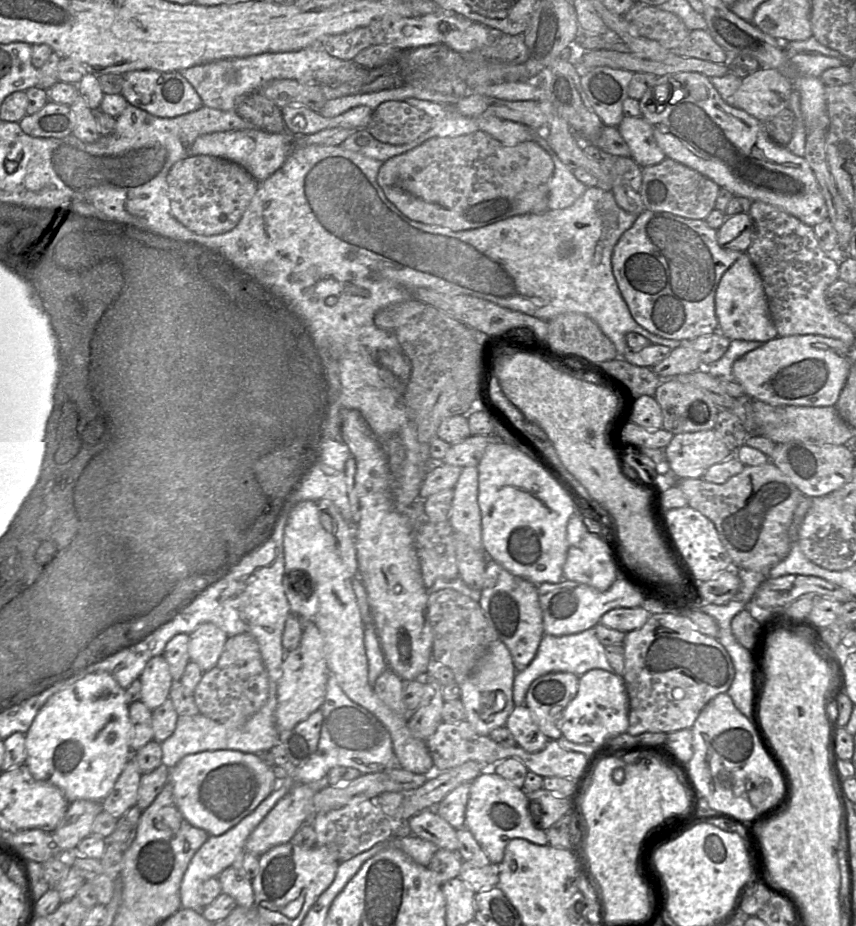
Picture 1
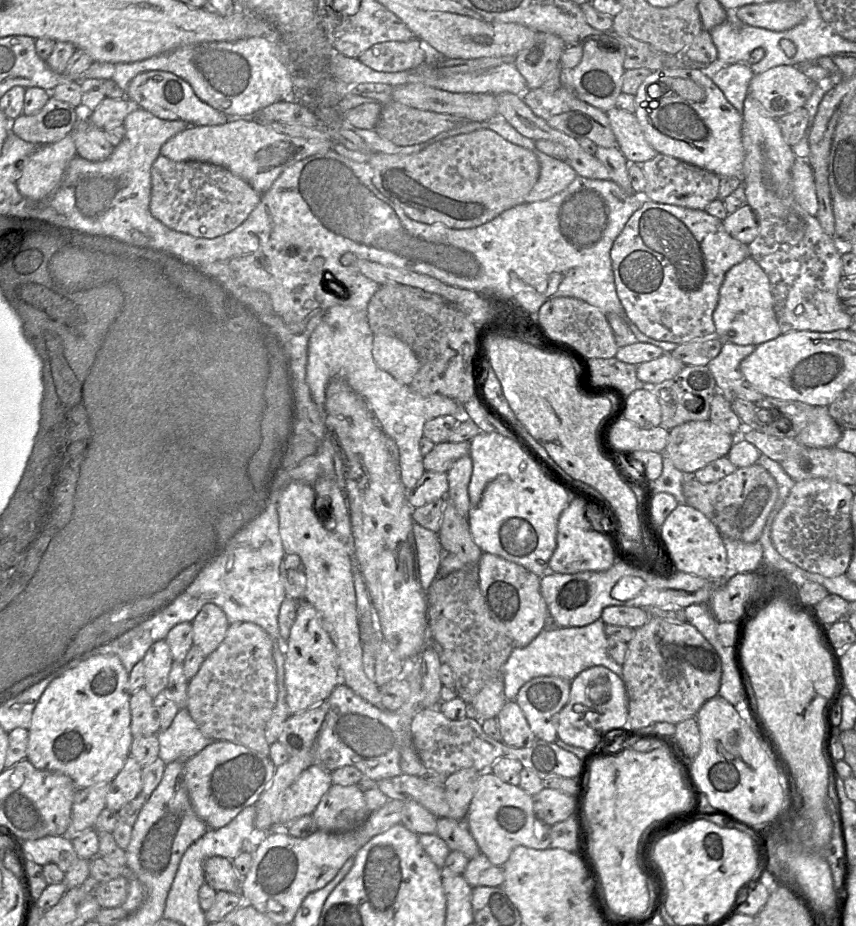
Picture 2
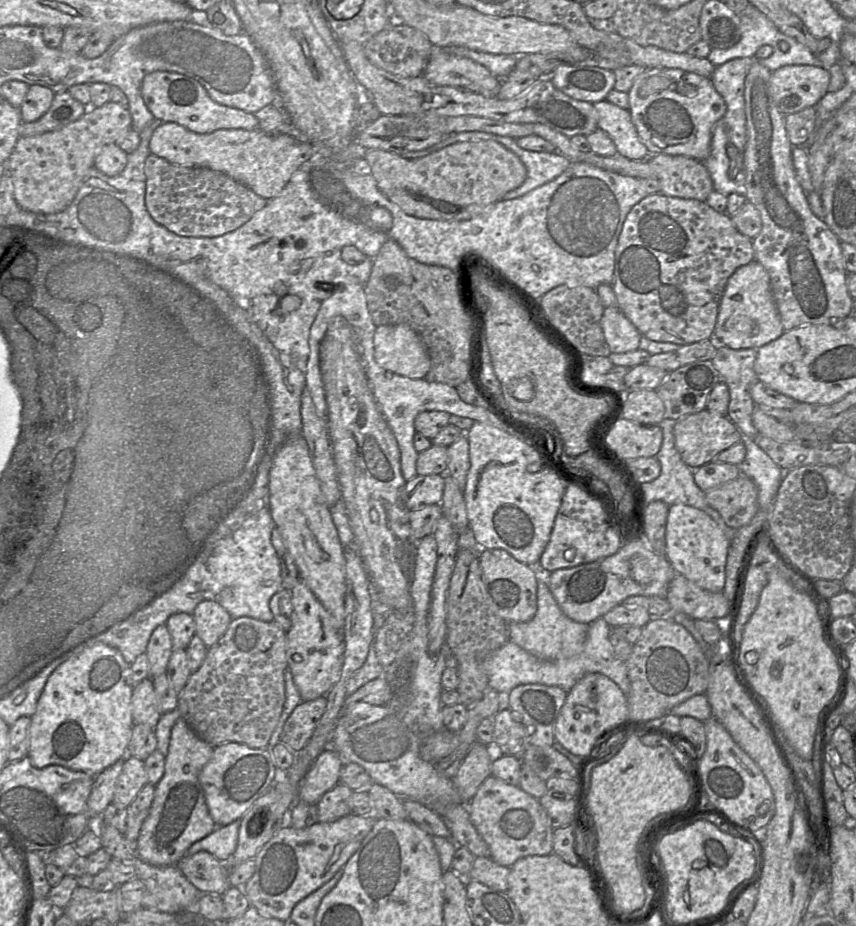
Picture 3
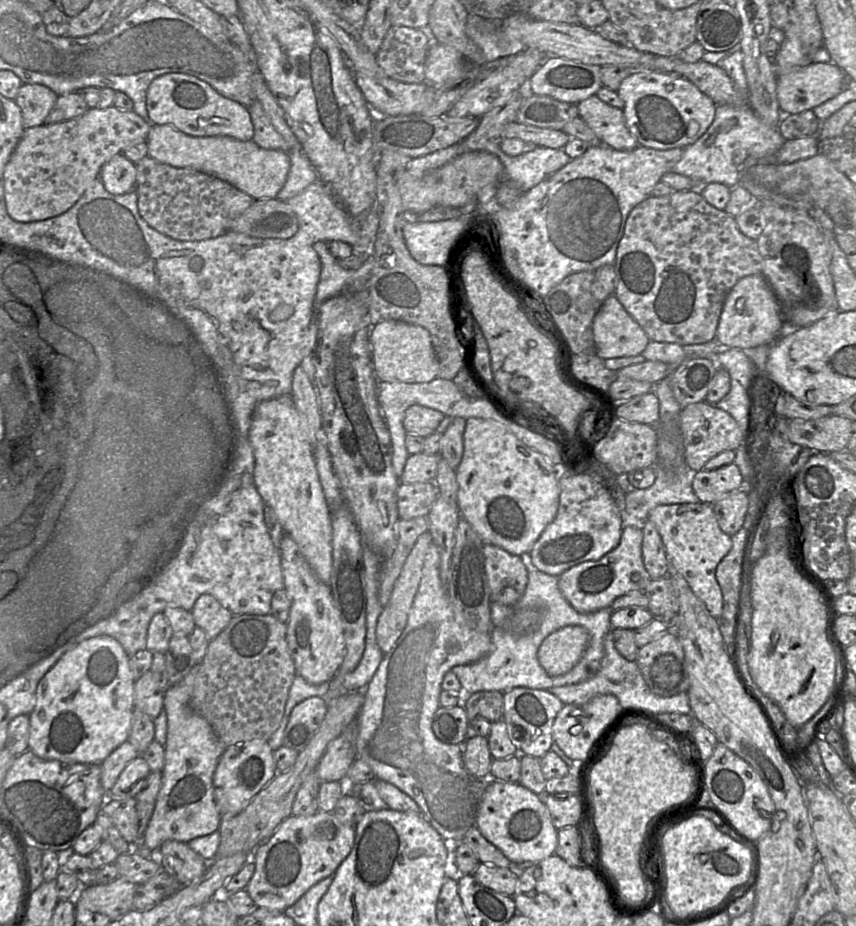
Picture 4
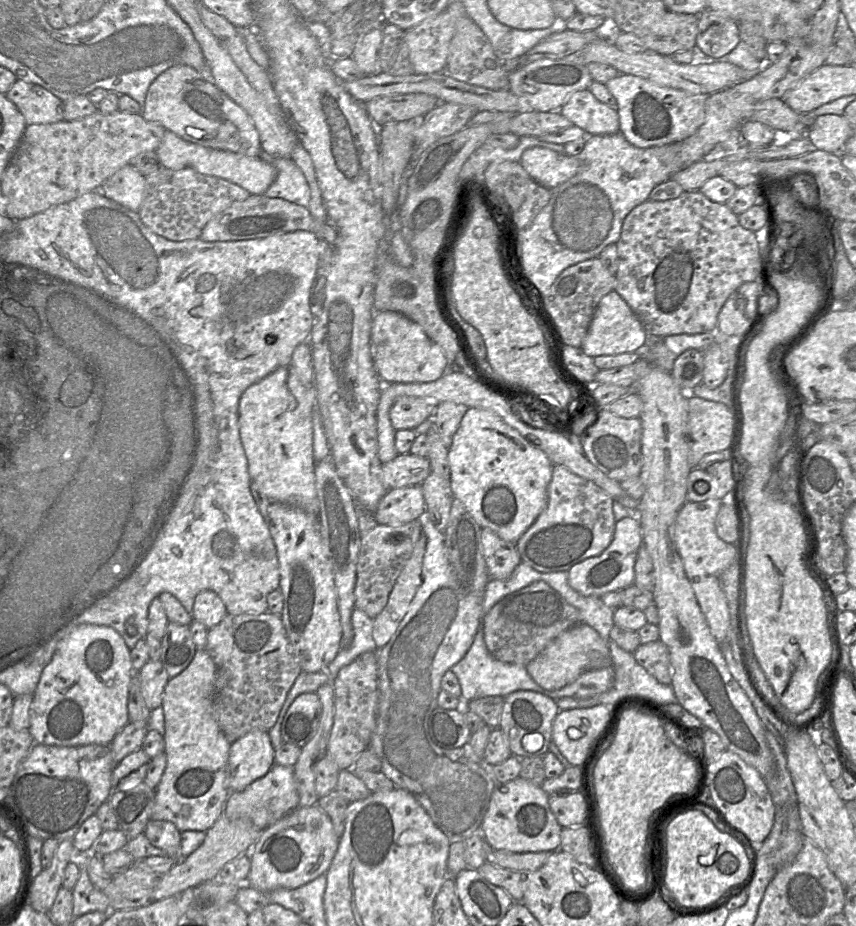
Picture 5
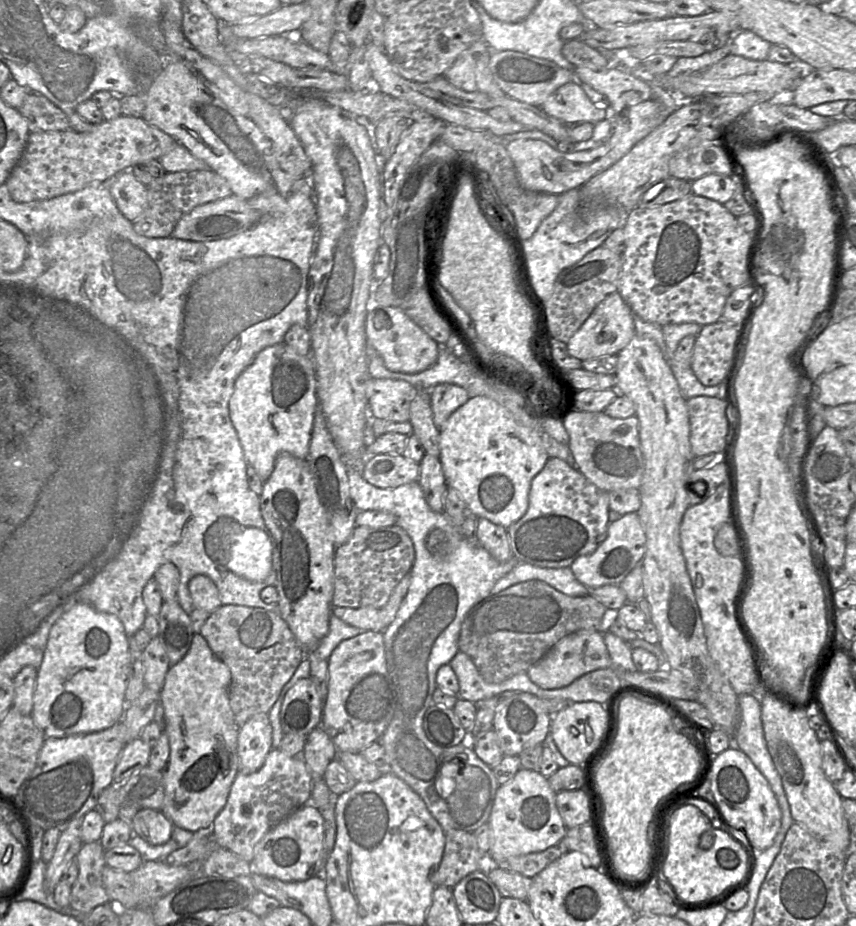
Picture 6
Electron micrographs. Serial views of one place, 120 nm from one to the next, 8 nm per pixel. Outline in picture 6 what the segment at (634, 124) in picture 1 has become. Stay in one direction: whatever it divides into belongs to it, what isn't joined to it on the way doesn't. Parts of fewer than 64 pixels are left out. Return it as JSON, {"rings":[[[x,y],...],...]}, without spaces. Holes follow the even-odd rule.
{"rings":[[[576,79],[559,87],[540,108],[565,124],[589,122],[594,125],[610,115],[608,107],[596,105],[587,97]]]}

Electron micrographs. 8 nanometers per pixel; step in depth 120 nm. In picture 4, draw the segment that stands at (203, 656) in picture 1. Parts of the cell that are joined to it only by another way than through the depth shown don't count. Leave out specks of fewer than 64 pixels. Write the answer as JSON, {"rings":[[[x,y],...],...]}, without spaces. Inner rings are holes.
{"rings":[[[203,594],[197,599],[191,613],[195,625],[204,631],[209,642],[228,626],[234,616],[209,594]]]}

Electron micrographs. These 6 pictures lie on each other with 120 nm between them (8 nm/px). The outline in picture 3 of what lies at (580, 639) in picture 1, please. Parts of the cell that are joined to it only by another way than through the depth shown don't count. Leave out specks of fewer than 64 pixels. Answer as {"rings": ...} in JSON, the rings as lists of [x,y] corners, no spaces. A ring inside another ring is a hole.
{"rings":[[[603,617],[594,620],[589,624],[584,649],[574,656],[557,661],[541,660],[517,644],[507,641],[483,661],[483,670],[488,677],[488,686],[501,694],[509,694],[513,688],[528,684],[557,686],[568,693],[585,675],[600,673],[615,682],[627,698],[629,678],[626,663],[615,655],[609,640],[610,632],[611,626]]]}

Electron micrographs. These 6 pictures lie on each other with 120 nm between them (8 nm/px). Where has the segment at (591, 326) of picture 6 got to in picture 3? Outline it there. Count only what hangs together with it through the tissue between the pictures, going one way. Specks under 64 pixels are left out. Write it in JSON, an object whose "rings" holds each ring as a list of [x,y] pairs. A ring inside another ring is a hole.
{"rings":[[[605,307],[601,327],[611,353],[626,353],[639,348],[642,334],[619,307]]]}

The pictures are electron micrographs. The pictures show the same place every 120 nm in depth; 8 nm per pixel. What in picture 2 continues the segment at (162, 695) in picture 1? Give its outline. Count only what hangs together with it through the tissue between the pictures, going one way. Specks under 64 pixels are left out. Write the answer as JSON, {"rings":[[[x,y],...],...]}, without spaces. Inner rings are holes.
{"rings":[[[166,640],[153,643],[143,658],[145,668],[144,688],[154,699],[168,685],[173,657]]]}

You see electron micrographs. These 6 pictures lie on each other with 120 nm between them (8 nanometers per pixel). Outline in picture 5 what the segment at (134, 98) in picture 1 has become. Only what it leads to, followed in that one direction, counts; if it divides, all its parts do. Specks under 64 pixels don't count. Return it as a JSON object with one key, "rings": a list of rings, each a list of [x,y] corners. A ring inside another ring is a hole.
{"rings":[[[176,65],[164,71],[154,80],[154,82],[150,85],[147,91],[145,105],[142,109],[142,116],[146,121],[162,126],[165,130],[174,133],[183,140],[190,143],[198,144],[206,148],[238,153],[247,157],[259,157],[259,153],[260,151],[262,151],[259,134],[254,124],[252,123],[250,117],[242,107],[237,105],[234,101],[232,101],[228,96],[226,96],[216,87],[216,85],[210,79],[208,69],[207,74],[202,74],[190,66]]]}

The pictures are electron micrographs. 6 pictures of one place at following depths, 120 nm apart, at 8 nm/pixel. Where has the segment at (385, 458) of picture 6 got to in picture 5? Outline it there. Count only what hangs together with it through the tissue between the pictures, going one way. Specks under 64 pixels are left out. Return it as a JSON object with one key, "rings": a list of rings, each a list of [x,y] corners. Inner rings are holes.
{"rings":[[[411,453],[398,454],[381,467],[382,482],[390,490],[420,486],[431,473],[430,461]]]}

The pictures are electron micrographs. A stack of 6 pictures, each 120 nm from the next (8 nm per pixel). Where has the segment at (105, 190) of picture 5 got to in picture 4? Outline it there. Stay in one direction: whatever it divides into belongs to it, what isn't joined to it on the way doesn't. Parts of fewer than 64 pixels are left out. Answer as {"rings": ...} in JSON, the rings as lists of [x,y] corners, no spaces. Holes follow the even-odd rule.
{"rings":[[[117,154],[102,166],[99,177],[109,193],[126,194],[136,189],[136,164],[123,154]]]}

